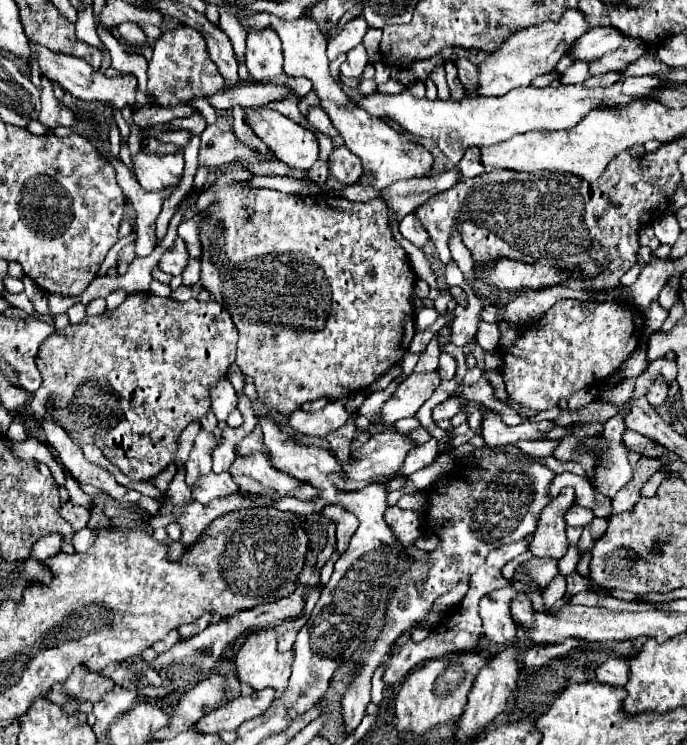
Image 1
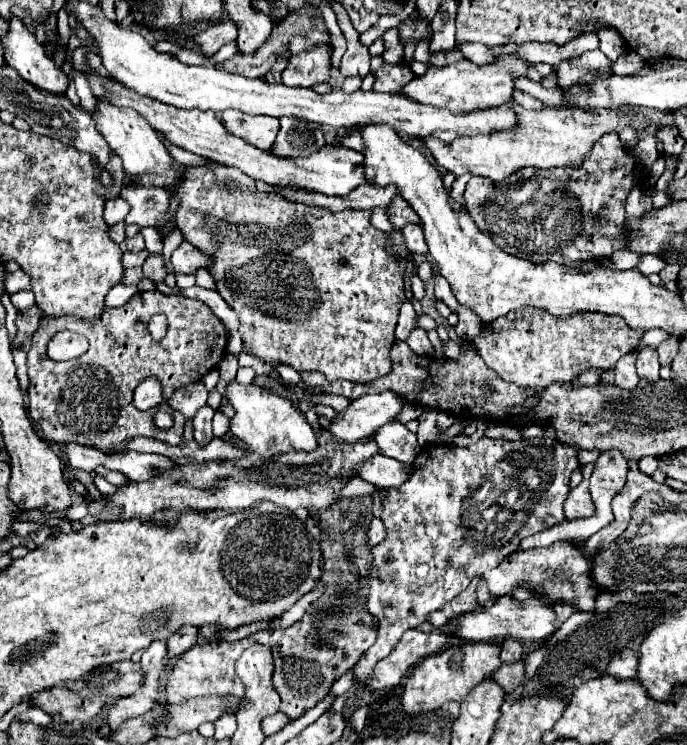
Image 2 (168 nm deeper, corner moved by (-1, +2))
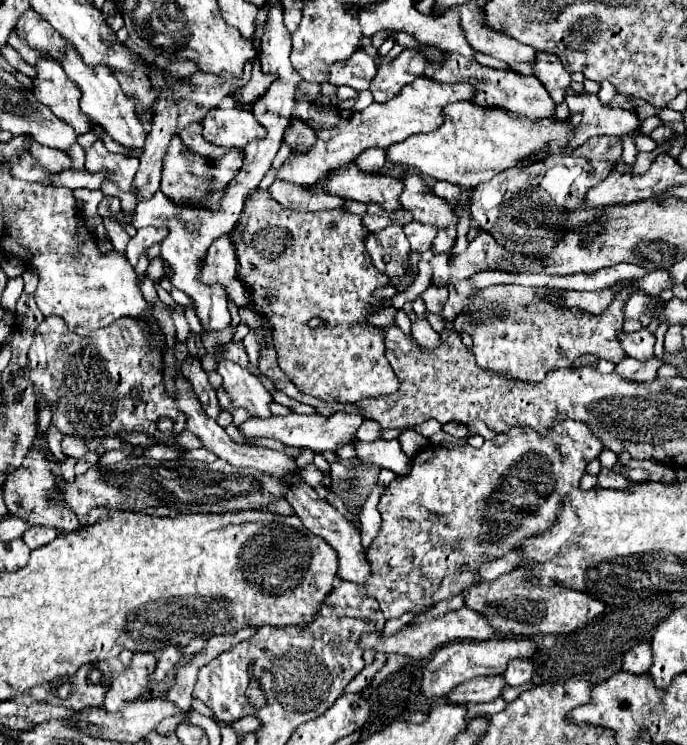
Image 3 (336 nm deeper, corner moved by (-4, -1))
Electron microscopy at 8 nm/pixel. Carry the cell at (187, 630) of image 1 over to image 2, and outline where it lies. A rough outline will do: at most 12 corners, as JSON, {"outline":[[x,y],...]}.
{"outline":[[181,626],[167,640],[167,656],[179,656],[195,644],[197,626]]}

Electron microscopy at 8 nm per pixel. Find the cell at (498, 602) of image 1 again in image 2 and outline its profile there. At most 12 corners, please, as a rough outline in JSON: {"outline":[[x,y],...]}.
{"outline":[[503,640],[501,660],[523,658],[523,646],[517,640]]}

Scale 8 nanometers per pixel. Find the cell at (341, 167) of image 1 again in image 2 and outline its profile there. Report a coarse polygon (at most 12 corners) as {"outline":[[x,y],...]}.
{"outline":[[95,72],[95,98],[133,108],[171,144],[269,184],[345,196],[363,154],[325,144],[269,156],[229,136],[215,112],[173,108]]}

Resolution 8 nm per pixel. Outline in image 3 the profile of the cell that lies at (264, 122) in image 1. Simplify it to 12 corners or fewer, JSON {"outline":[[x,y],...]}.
{"outline":[[210,109],[204,139],[246,147],[264,127],[246,109]]}

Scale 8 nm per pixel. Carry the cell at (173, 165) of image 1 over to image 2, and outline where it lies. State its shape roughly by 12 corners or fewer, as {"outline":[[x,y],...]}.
{"outline":[[97,102],[97,128],[131,176],[175,164],[135,110]]}

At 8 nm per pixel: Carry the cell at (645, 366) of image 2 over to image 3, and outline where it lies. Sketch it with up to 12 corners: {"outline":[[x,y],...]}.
{"outline":[[646,327],[622,331],[626,355],[646,361],[654,357],[654,335]]}

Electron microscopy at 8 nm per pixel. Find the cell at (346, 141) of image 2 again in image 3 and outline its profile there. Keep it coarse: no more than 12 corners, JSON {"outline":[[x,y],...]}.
{"outline":[[366,149],[356,165],[360,171],[384,167],[382,149]]}

